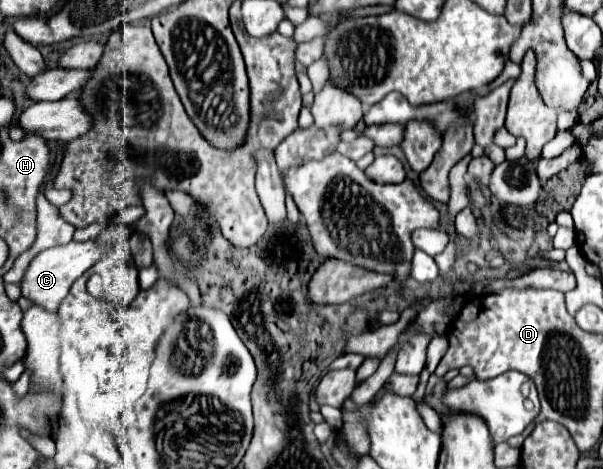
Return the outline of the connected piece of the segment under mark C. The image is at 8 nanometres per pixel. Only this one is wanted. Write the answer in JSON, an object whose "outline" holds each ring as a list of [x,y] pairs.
{"outline":[[[95,240],[89,242],[69,242],[65,246],[57,246],[57,248],[49,248],[39,252],[31,264],[25,270],[25,276],[19,282],[21,294],[25,298],[29,298],[33,304],[45,308],[47,312],[57,312],[61,300],[67,296],[71,284],[85,272],[89,270],[101,256],[103,256],[105,248],[99,246]]]}

